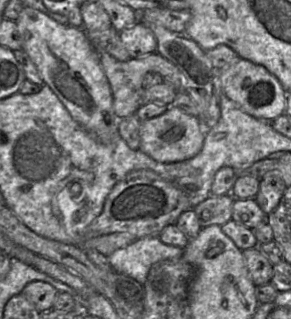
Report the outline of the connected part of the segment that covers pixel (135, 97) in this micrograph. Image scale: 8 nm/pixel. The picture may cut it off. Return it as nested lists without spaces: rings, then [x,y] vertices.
[[[98,51],[98,55],[111,88],[113,111],[118,119],[136,114],[138,108],[143,104],[143,79],[147,73],[159,74],[163,82],[169,83],[178,91],[184,89],[184,78],[179,69],[156,51],[139,58],[130,58],[128,61],[118,61],[104,51]]]

